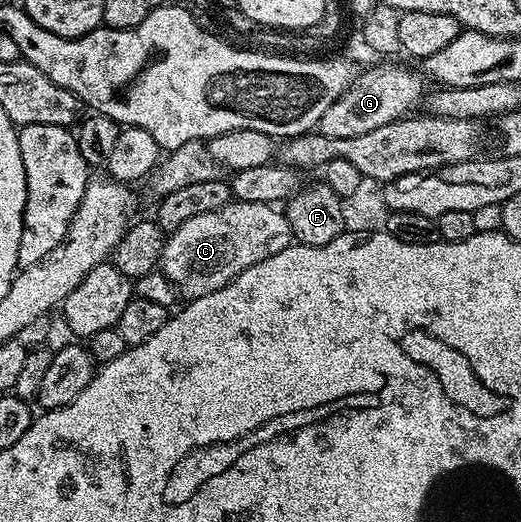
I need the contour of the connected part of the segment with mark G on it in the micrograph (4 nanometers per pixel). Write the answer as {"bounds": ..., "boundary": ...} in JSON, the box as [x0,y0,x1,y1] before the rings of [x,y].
{"bounds":[319,60,426,138],"boundary":[[[385,60],[382,66],[369,70],[365,75],[356,77],[348,88],[323,112],[319,123],[320,133],[328,138],[350,138],[363,136],[363,132],[372,132],[374,128],[383,128],[383,124],[391,124],[400,118],[408,118],[414,113],[417,105],[422,105],[426,97],[426,75],[420,69],[409,66],[392,66],[392,61]]]}

